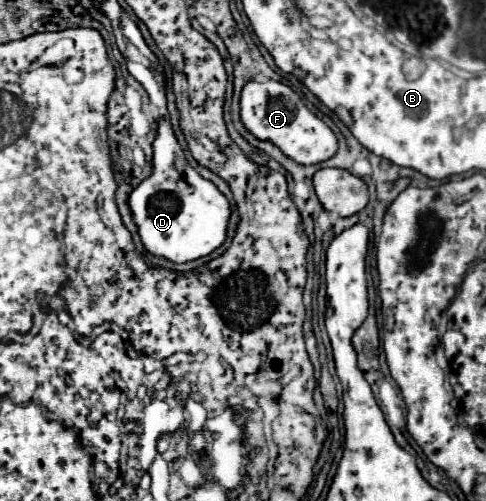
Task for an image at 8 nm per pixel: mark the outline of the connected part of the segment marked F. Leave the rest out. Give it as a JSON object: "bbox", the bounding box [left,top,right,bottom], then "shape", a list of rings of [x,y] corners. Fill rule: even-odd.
{"bbox":[241,79,337,165],"shape":[[[253,79],[245,83],[241,91],[241,121],[247,127],[247,131],[253,133],[257,139],[271,141],[287,157],[301,165],[321,163],[337,153],[335,133],[305,107],[305,103],[291,87],[279,81],[269,79],[259,83]]]}

